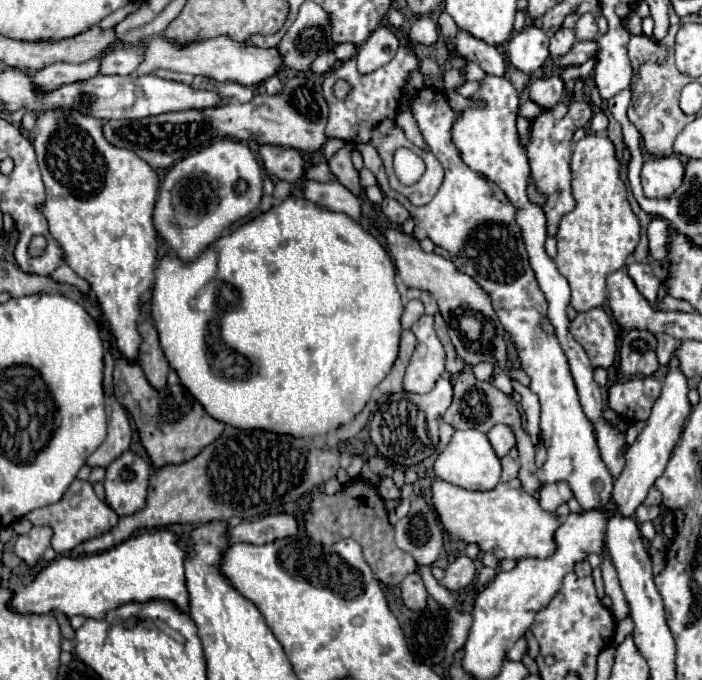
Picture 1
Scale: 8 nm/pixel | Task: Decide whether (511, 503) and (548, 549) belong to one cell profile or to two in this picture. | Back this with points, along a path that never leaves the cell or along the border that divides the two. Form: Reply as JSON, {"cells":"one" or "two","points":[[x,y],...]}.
{"cells":"one","points":[[525,537]]}

